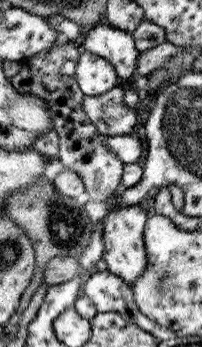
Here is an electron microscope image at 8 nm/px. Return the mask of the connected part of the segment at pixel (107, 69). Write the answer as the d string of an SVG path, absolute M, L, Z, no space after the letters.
M88 51L78 57L75 79L85 96L108 93L118 84L117 71L113 63Z

